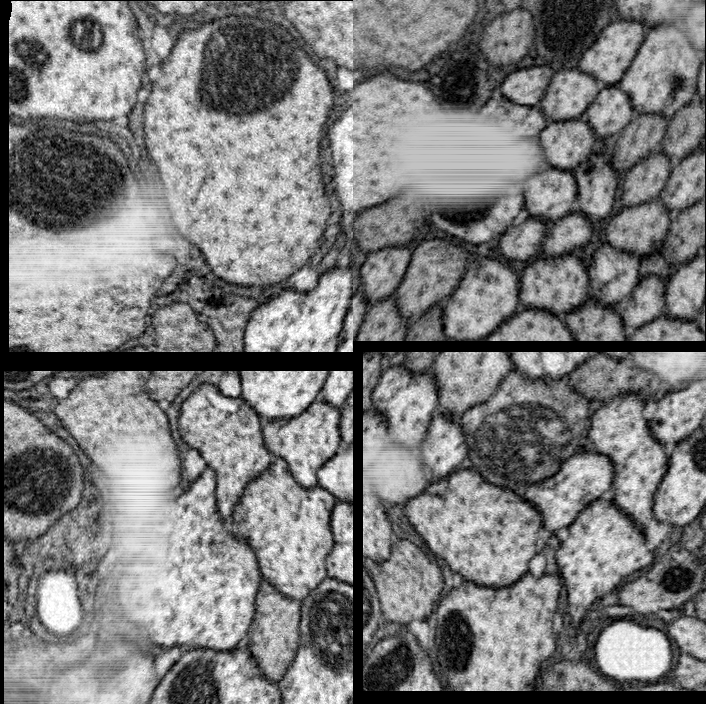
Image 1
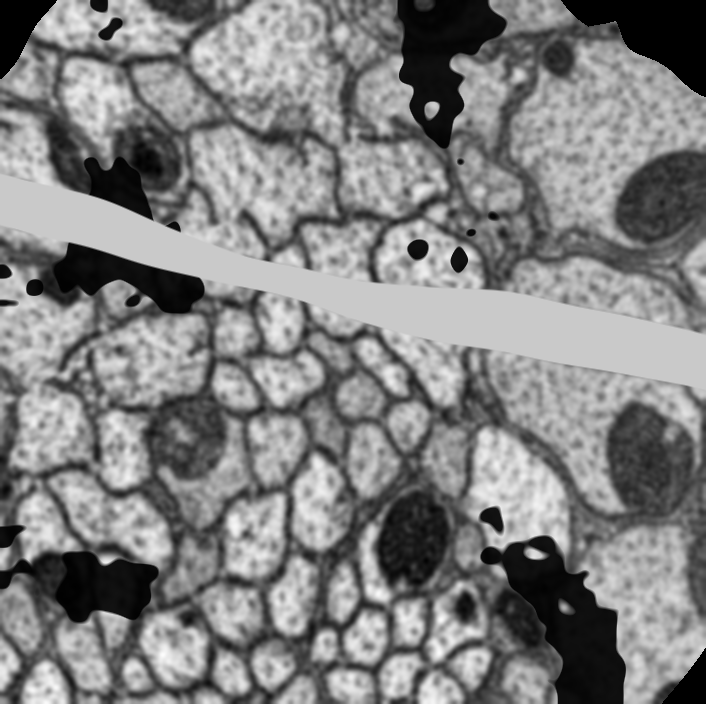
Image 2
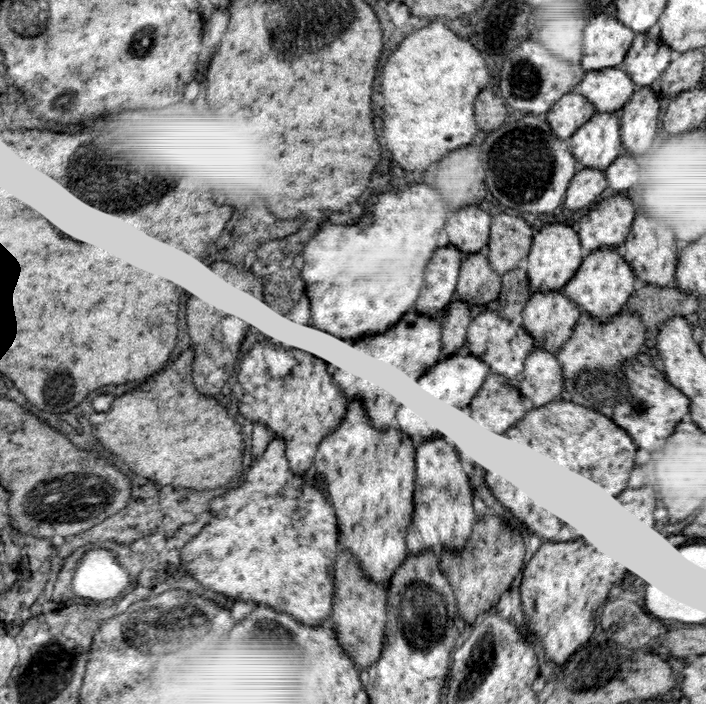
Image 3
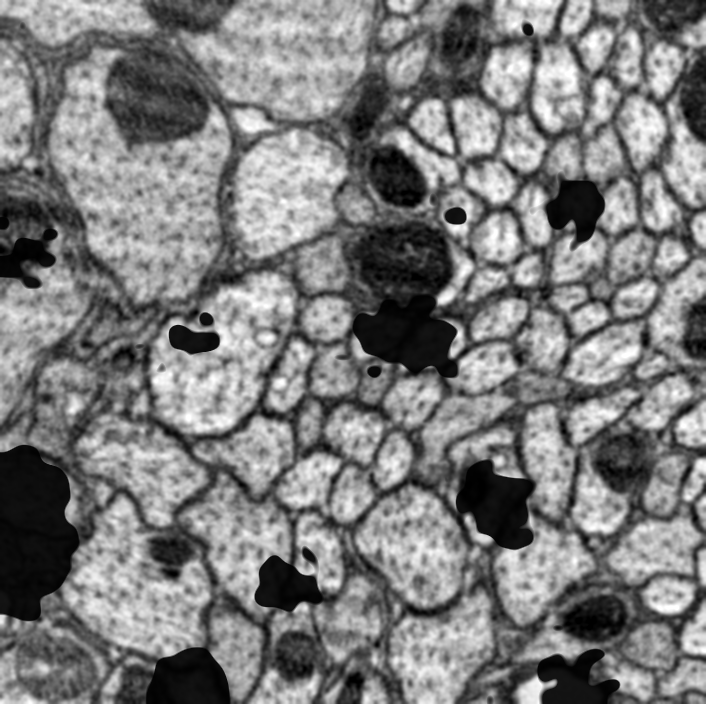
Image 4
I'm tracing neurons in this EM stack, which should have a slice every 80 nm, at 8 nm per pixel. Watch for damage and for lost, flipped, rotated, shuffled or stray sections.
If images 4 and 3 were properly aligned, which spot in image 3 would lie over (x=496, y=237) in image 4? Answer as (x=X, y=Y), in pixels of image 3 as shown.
(x=602, y=128)

